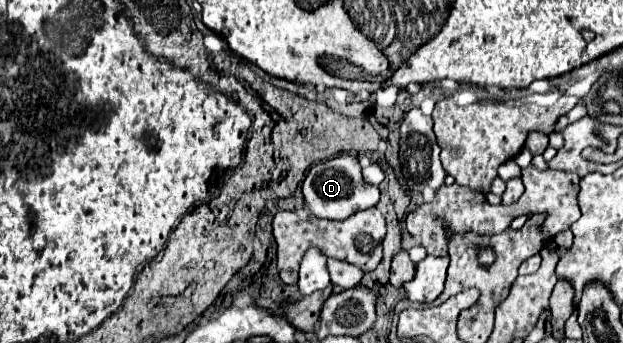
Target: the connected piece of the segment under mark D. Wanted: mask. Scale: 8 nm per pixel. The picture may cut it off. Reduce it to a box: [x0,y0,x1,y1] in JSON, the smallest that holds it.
[302,154,380,220]

